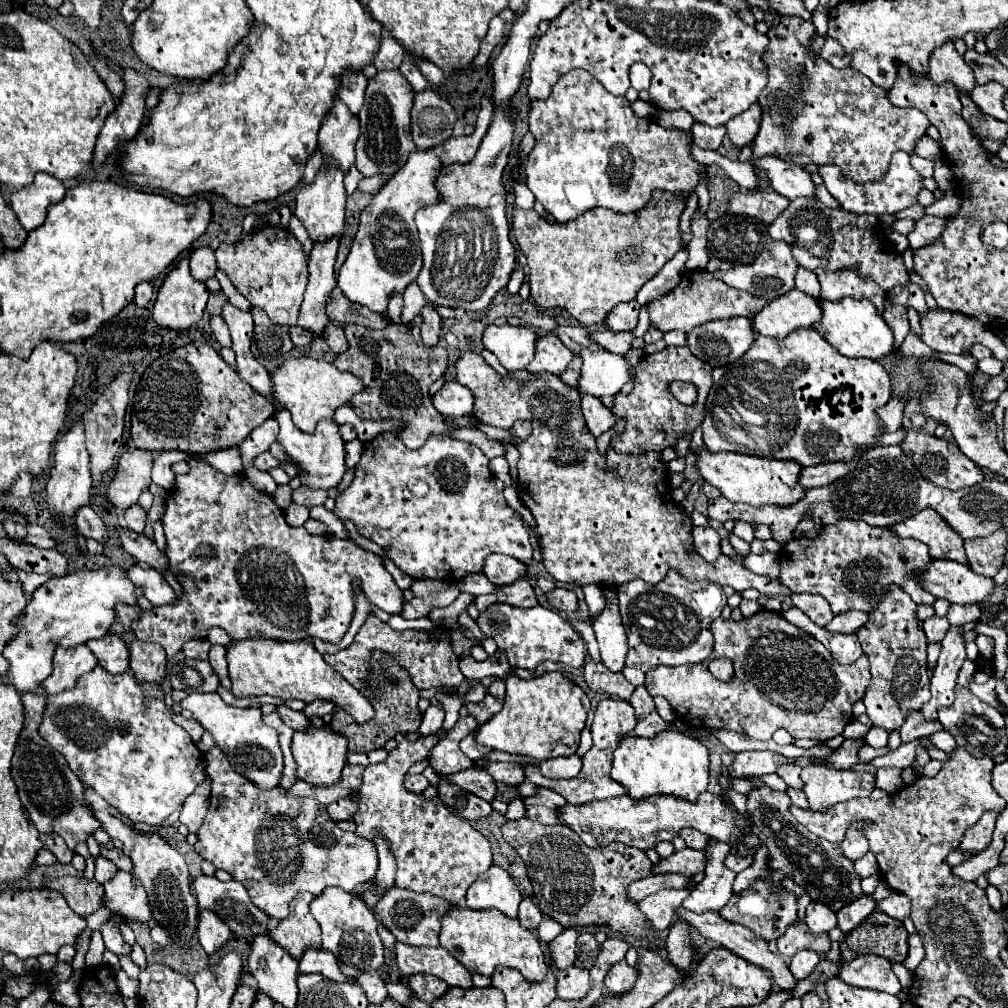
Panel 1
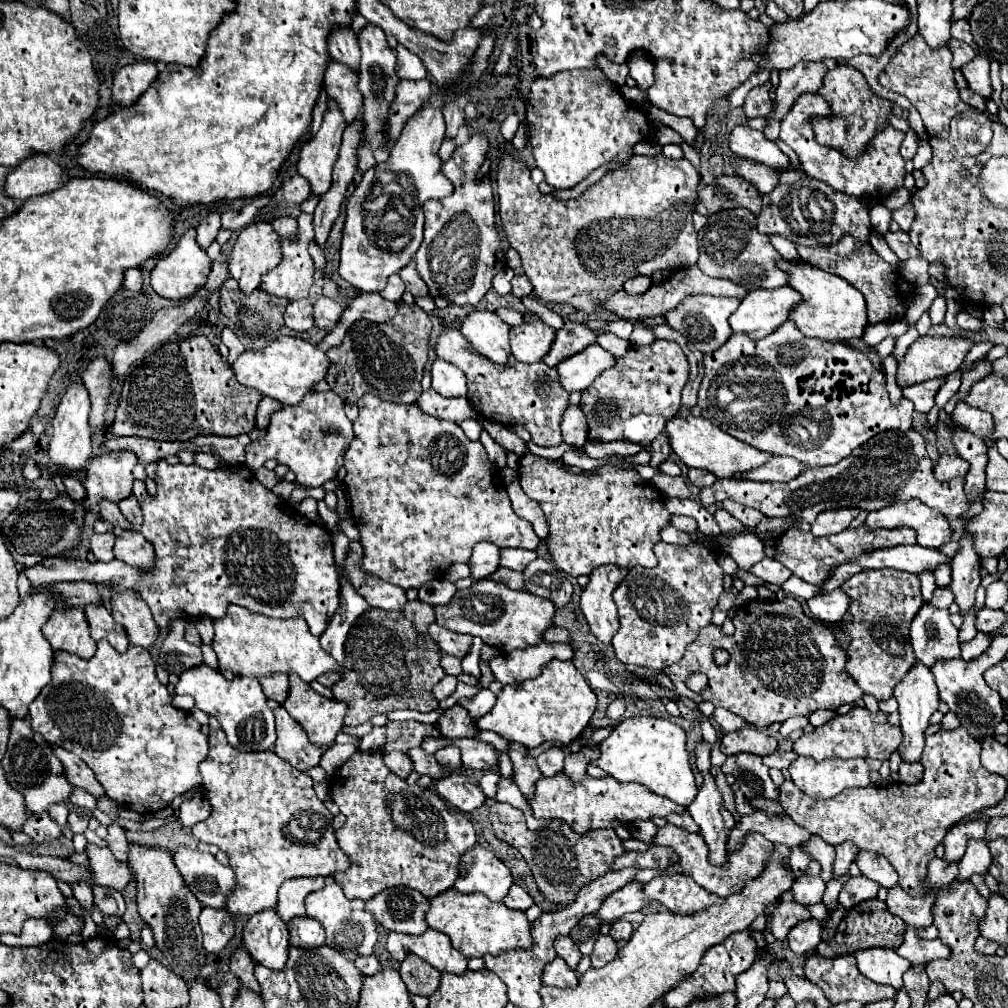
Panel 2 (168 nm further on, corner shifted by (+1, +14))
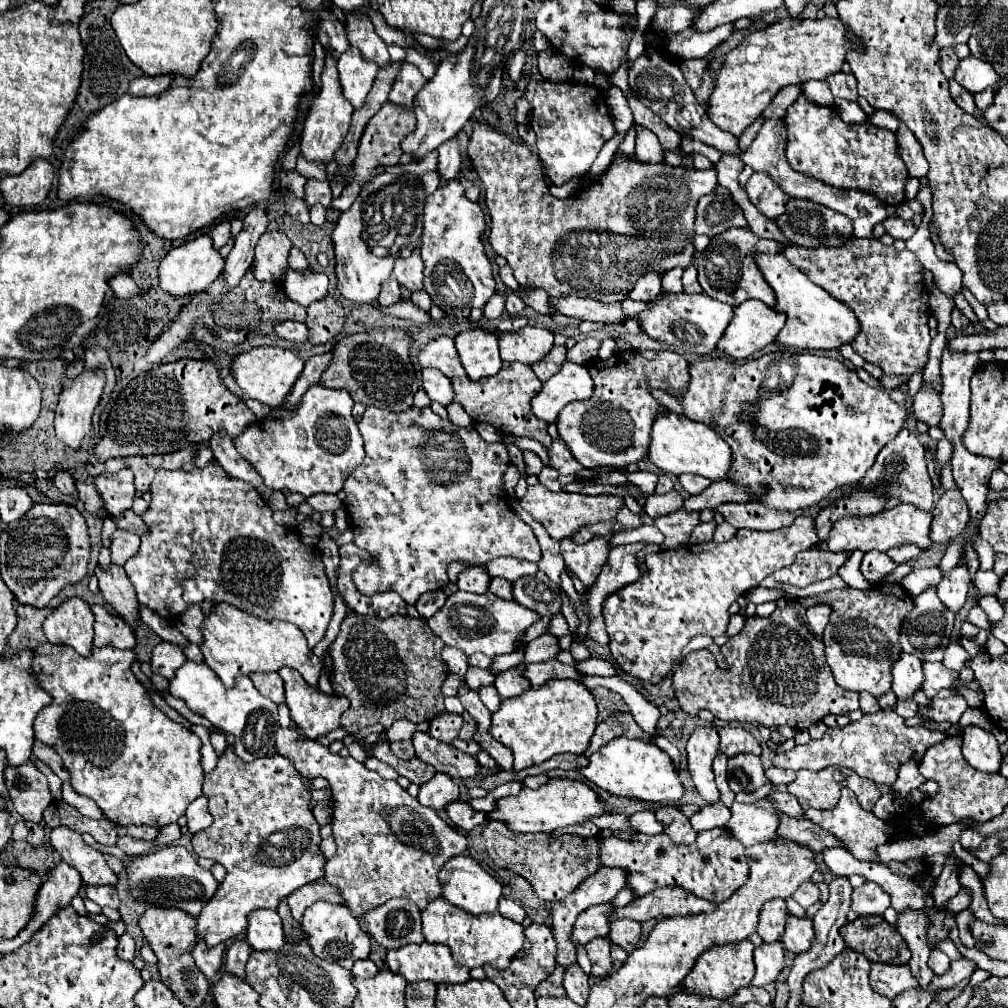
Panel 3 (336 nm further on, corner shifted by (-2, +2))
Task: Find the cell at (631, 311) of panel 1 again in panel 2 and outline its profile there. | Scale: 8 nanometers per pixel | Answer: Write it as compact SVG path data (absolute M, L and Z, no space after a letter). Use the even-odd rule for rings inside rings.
M638 275L638 277L628 279L628 281L624 283L624 289L626 289L628 293L632 293L632 295L640 295L640 293L648 291L650 285L652 285L650 277L646 277L646 275Z

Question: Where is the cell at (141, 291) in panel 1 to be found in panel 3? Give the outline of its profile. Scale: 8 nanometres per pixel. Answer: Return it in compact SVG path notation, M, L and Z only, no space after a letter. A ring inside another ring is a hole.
M117 275L117 277L111 279L109 285L111 285L115 297L119 297L119 299L131 299L131 297L135 297L139 293L139 287L131 279L131 275Z

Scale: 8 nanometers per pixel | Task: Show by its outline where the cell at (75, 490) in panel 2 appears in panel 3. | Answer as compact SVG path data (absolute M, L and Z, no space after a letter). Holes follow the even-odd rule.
M59 471L59 473L55 475L53 483L55 483L55 487L57 487L63 495L77 495L77 493L75 493L75 481L73 481L73 477L71 477L69 473Z

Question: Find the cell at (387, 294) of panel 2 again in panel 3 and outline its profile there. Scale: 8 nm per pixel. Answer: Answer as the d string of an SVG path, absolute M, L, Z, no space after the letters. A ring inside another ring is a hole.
M391 277L385 281L383 289L381 289L381 295L379 295L379 305L383 307L389 307L389 305L395 305L401 301L401 287L399 283Z

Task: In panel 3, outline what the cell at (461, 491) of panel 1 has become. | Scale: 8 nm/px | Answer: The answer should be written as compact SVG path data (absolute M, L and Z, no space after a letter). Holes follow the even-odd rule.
M367 407L363 419L359 421L359 431L365 439L365 459L351 473L351 477L347 477L347 481L345 481L345 487L343 487L345 501L343 501L343 505L349 513L349 529L355 533L353 543L357 547L365 549L367 553L371 553L371 557L373 557L371 565L359 565L359 569L355 569L355 573L353 573L355 587L363 595L375 595L375 593L383 593L383 591L391 589L391 591L399 593L407 605L415 605L421 593L443 589L449 583L447 569L453 561L461 561L469 567L475 567L475 565L485 565L495 557L507 557L507 555L517 557L517 559L525 559L525 561L535 561L535 563L541 559L541 547L537 543L533 529L517 517L517 513L509 507L507 493L503 493L503 473L509 465L509 455L507 455L507 449L503 447L503 443L485 443L479 437L477 431L467 431L463 427L453 425L449 419L437 417L429 407L423 407L423 409L413 407L405 413L391 413L391 411L383 411L383 409L377 409L377 407Z

